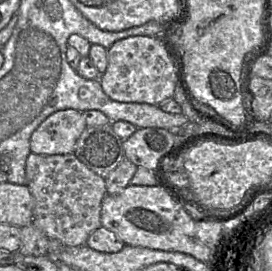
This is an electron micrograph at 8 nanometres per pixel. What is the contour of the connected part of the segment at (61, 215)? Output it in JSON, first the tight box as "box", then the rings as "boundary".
{"box":[26,153,106,246],"boundary":[[[30,153],[26,159],[26,185],[34,199],[33,221],[50,240],[57,240],[64,246],[84,245],[89,235],[101,225],[101,204],[106,196],[105,180],[73,153],[45,155]]]}

